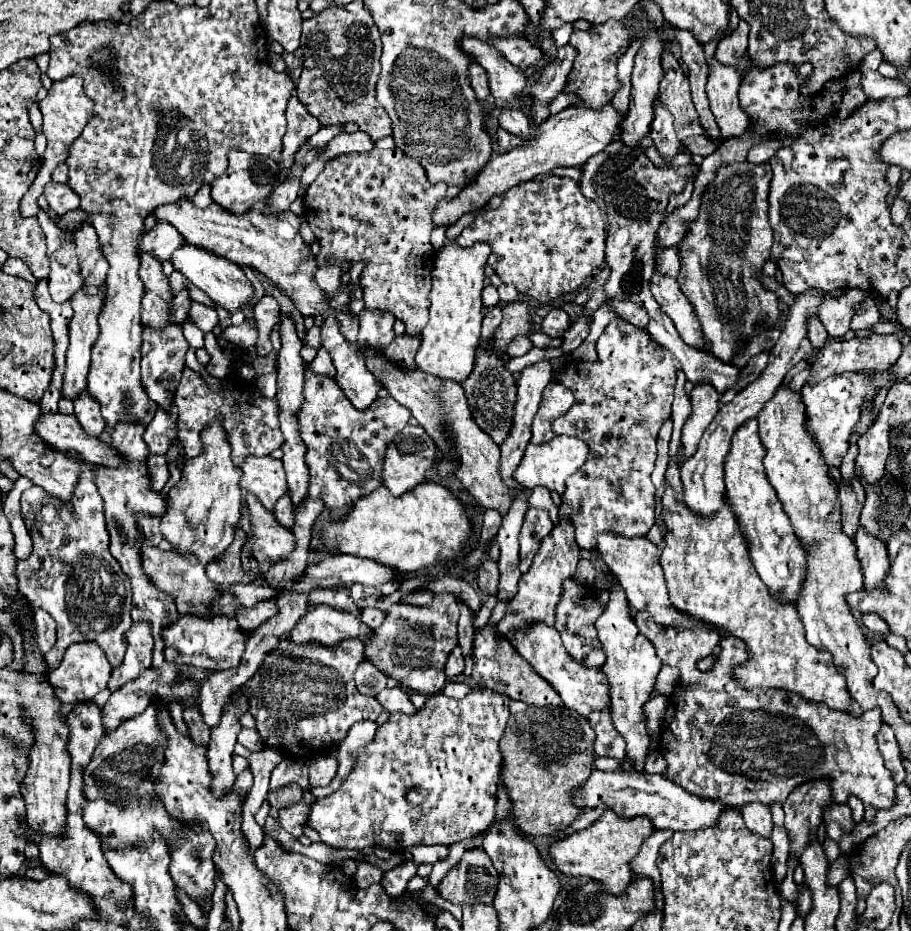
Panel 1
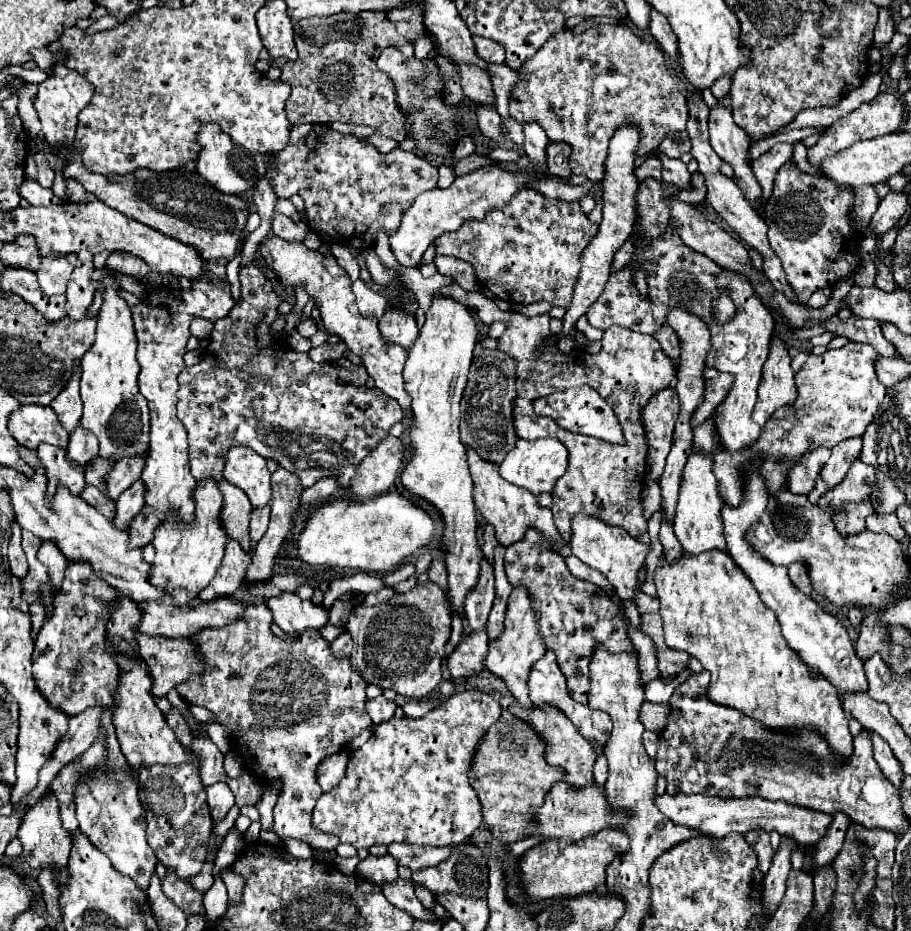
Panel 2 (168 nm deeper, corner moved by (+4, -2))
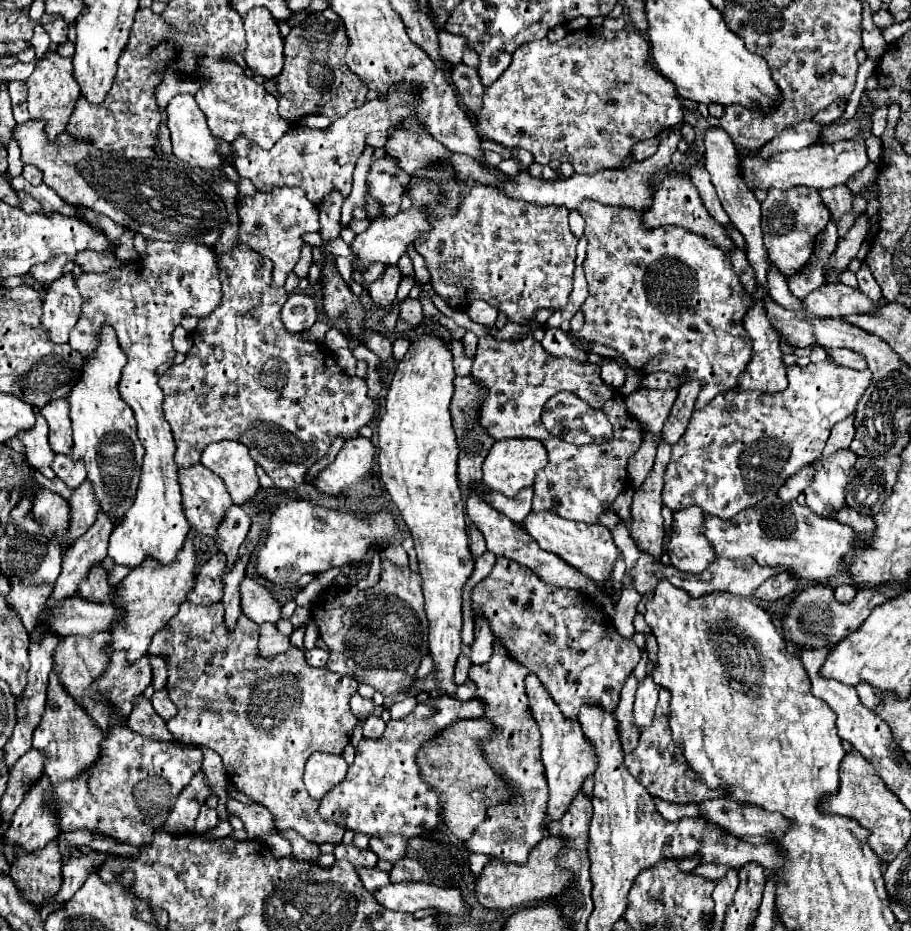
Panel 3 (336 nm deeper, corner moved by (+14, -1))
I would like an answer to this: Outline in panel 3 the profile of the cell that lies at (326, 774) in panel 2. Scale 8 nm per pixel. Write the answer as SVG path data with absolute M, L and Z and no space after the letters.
M312 753L304 773L304 783L310 797L320 801L328 793L328 789L338 785L346 777L346 769L348 765L342 755Z

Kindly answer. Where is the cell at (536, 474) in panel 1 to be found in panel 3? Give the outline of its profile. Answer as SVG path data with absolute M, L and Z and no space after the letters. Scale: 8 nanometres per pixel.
M500 439L494 443L494 447L490 449L490 453L482 465L482 471L484 471L482 481L492 491L500 491L506 497L516 497L524 487L534 485L536 473L540 469L544 469L546 465L548 465L548 451L540 441L536 441L536 439Z

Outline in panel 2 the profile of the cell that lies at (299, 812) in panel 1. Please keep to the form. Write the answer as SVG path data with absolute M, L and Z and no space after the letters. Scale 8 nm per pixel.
M252 598L246 602L246 614L230 626L212 626L192 634L190 640L198 646L206 670L198 678L188 678L178 684L176 690L188 704L204 706L214 714L214 722L226 726L232 732L234 752L242 758L244 766L260 776L264 782L280 780L278 804L274 808L274 832L280 838L296 838L310 844L314 850L334 850L340 842L332 834L322 834L312 826L312 810L322 790L316 782L316 766L328 754L336 754L364 728L372 726L372 720L364 708L366 682L358 672L350 668L350 660L336 660L330 654L330 644L322 640L318 630L304 630L302 636L288 644L270 632L272 614L264 600Z

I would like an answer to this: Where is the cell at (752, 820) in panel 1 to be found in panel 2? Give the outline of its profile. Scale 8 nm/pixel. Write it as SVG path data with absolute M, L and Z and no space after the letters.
M750 830L750 834L746 834L746 842L754 848L758 856L758 870L766 876L774 856L774 850L770 846L770 836L764 830Z

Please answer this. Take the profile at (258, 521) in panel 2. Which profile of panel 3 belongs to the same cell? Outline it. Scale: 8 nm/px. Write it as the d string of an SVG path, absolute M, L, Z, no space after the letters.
M232 505L224 517L224 523L220 523L216 543L218 549L228 557L228 569L232 569L232 565L238 561L238 551L250 531L250 523L248 513L238 505Z

